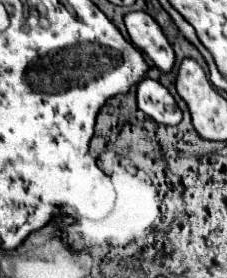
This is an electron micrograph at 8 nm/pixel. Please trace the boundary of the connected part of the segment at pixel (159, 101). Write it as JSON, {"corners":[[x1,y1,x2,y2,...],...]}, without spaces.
{"corners":[[143,78,137,86,137,106,157,124,175,126,181,122,181,110,177,108,173,96,157,80]]}

